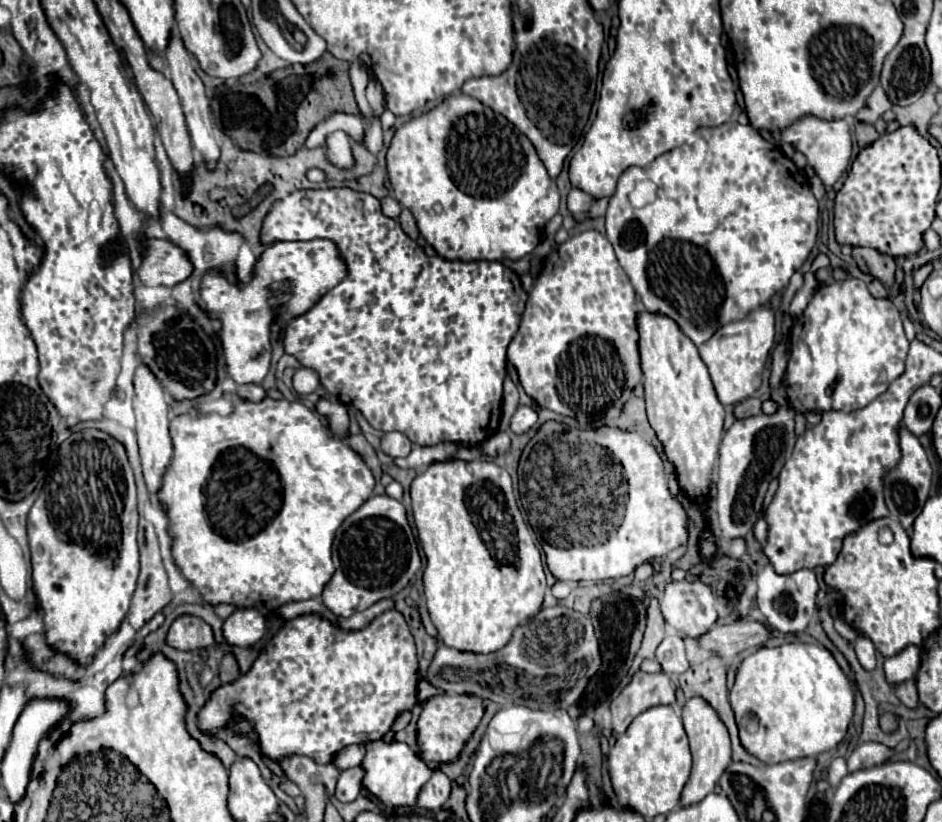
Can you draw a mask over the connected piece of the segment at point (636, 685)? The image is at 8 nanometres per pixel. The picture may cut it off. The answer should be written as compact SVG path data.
M635 673L633 681L611 703L613 731L625 733L631 721L657 705L675 705L675 685L665 673Z

